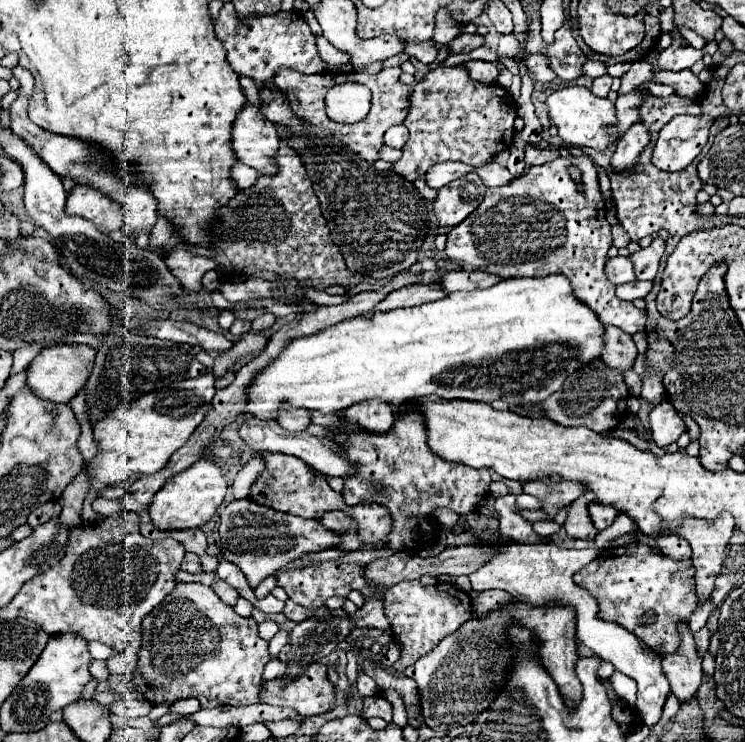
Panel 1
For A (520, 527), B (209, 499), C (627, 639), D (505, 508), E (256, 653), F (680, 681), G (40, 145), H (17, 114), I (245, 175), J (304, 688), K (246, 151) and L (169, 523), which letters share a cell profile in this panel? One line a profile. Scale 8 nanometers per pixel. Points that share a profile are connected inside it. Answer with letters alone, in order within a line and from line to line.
A D
B L
C
E
F
G H
I
J
K

